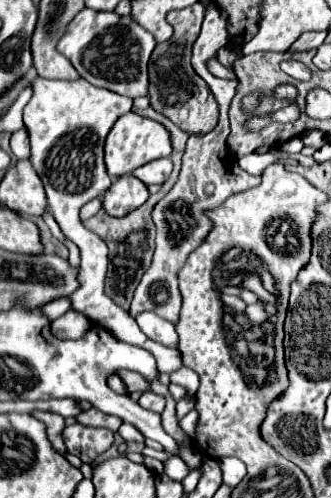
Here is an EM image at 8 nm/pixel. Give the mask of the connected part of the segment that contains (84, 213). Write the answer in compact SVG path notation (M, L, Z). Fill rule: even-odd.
M97 197L97 199L93 199L93 201L89 201L89 203L85 203L83 207L80 209L80 219L85 221L85 219L89 219L89 217L93 217L97 211L101 209L101 199Z

